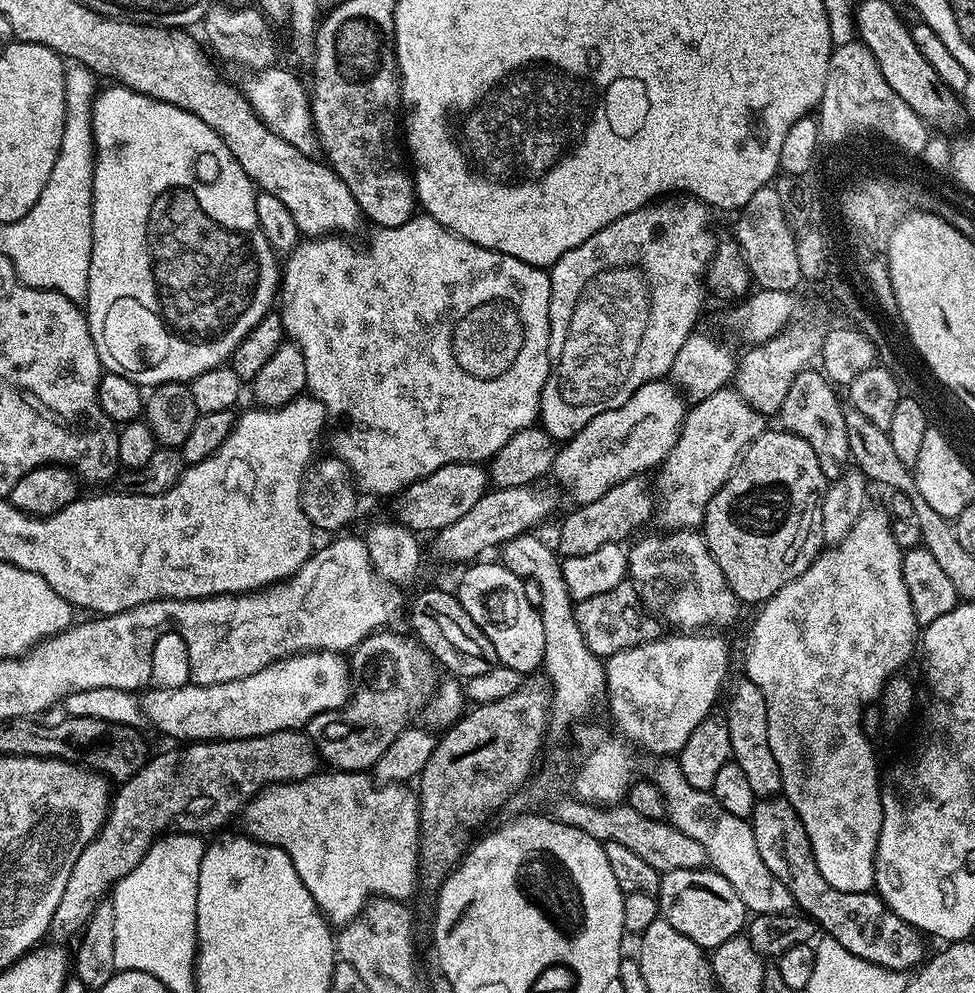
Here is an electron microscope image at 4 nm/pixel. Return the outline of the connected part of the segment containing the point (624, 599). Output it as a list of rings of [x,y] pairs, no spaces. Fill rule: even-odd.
[[[628,582],[614,586],[614,590],[608,590],[606,594],[579,601],[575,605],[574,611],[578,630],[582,632],[586,646],[601,658],[625,652],[636,648],[639,644],[647,644],[653,640],[661,639],[662,636],[661,621],[645,611],[637,597],[635,588]]]

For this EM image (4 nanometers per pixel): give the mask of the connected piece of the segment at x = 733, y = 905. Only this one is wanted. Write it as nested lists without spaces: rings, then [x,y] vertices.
[[[679,868],[663,873],[658,893],[660,916],[674,926],[678,934],[686,934],[690,942],[702,949],[711,950],[722,946],[730,938],[741,935],[746,924],[746,909],[742,898],[717,872]]]

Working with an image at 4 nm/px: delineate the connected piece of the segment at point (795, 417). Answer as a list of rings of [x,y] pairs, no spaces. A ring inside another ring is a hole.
[[[812,371],[799,372],[790,390],[786,390],[786,402],[782,402],[778,413],[779,427],[785,432],[802,438],[812,447],[825,481],[831,482],[840,479],[849,467],[848,438],[850,433],[848,423],[844,420],[845,409],[840,408],[840,400],[836,397],[837,389],[833,387],[823,371]]]

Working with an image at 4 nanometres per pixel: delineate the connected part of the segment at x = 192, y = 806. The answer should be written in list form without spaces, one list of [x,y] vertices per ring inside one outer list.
[[[303,731],[275,732],[265,736],[255,736],[249,740],[209,740],[207,742],[188,742],[183,746],[172,746],[169,752],[160,752],[149,759],[128,780],[115,789],[110,800],[108,816],[94,839],[78,854],[74,870],[66,882],[64,897],[56,907],[55,923],[83,925],[94,911],[100,896],[119,882],[146,854],[152,841],[168,833],[187,832],[205,834],[220,828],[232,815],[239,813],[244,805],[266,786],[291,784],[294,780],[307,780],[317,775],[318,757],[316,748]]]

